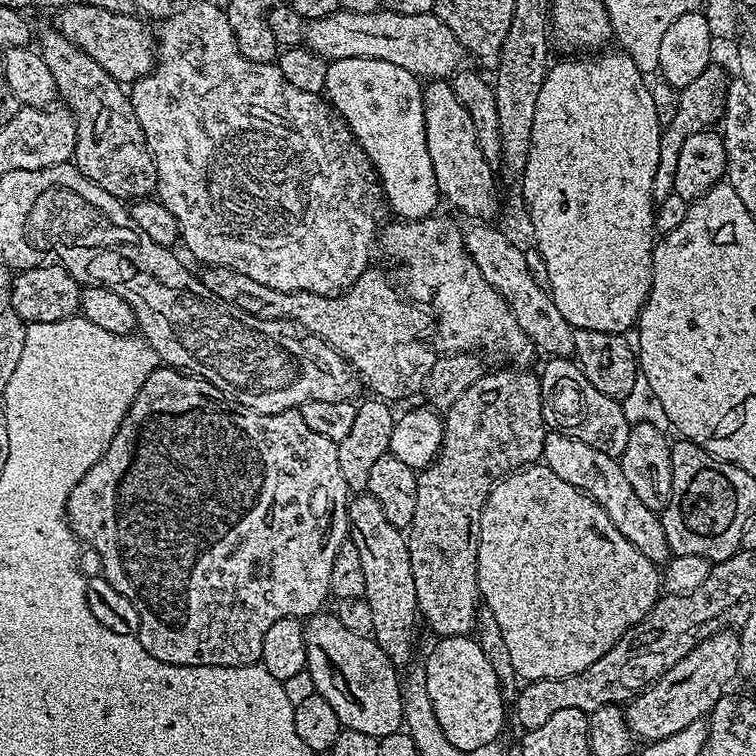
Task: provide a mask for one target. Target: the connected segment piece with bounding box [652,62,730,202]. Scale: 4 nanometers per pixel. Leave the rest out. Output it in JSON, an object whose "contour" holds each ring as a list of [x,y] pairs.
{"contour":[[[719,63],[709,64],[690,86],[680,89],[680,109],[678,114],[674,114],[674,122],[663,125],[660,133],[660,153],[658,154],[658,170],[654,170],[652,179],[652,198],[659,202],[672,193],[672,183],[674,182],[674,170],[678,170],[678,153],[682,150],[682,142],[690,138],[690,134],[711,129],[719,125],[724,118],[724,103],[727,100],[729,74],[723,72],[718,66]]]}

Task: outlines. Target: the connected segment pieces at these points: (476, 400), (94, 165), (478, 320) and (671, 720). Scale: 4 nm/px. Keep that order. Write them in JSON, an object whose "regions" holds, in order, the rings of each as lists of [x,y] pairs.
{"regions":[[[[504,366],[508,368],[500,368],[497,372],[492,370],[485,371],[484,376],[478,382],[474,382],[474,386],[470,386],[470,390],[466,390],[466,394],[462,394],[462,398],[458,398],[458,402],[454,402],[454,406],[450,406],[444,421],[444,437],[442,438],[442,446],[440,453],[432,460],[427,468],[423,469],[417,475],[418,482],[418,503],[414,506],[414,518],[412,524],[406,530],[408,538],[408,549],[410,550],[410,570],[414,570],[414,590],[416,591],[416,606],[419,615],[433,628],[437,633],[437,637],[445,636],[467,636],[476,627],[476,614],[482,607],[482,597],[480,595],[480,587],[476,581],[476,563],[478,562],[478,538],[480,537],[480,519],[482,518],[482,510],[486,506],[488,496],[495,486],[504,477],[512,472],[518,472],[521,468],[527,468],[529,464],[537,463],[544,454],[544,438],[546,435],[546,421],[542,414],[542,398],[540,397],[540,377],[535,371],[527,372],[524,368],[516,368],[520,366]]],[[[48,26],[41,36],[39,33],[38,51],[46,66],[50,66],[50,74],[54,74],[59,99],[76,118],[76,168],[86,178],[90,178],[90,182],[102,186],[102,190],[114,194],[122,201],[151,197],[156,191],[156,167],[148,149],[146,134],[142,134],[142,125],[138,123],[138,114],[134,114],[131,95],[118,81],[110,78],[110,74],[106,74],[106,70],[102,70],[102,66],[98,66],[90,54],[74,46],[74,42],[67,40],[55,27]]],[[[433,214],[425,220],[397,219],[396,224],[383,229],[382,248],[384,244],[385,254],[400,264],[399,283],[402,288],[404,283],[407,299],[432,307],[436,315],[435,343],[445,353],[493,352],[496,356],[505,356],[508,359],[505,361],[519,361],[516,360],[519,356],[533,351],[531,338],[519,326],[502,294],[486,282],[478,270],[468,253],[462,228],[440,215]]],[[[721,630],[698,642],[682,662],[670,666],[666,674],[627,701],[624,717],[633,737],[640,739],[641,736],[644,742],[665,740],[670,734],[678,734],[678,730],[686,730],[690,722],[705,719],[721,696],[729,691],[728,683],[737,679],[739,671],[740,637],[735,631]]]]}

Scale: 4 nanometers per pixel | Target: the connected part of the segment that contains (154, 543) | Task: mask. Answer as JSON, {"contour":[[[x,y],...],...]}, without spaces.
{"contour":[[[161,366],[142,382],[142,390],[134,398],[128,413],[122,418],[110,446],[86,470],[82,482],[74,486],[68,499],[66,519],[72,533],[81,545],[98,552],[104,579],[134,602],[138,610],[140,630],[138,638],[142,646],[154,658],[178,666],[226,666],[237,668],[257,663],[262,654],[262,638],[266,630],[274,626],[283,616],[311,618],[321,611],[324,599],[329,599],[330,569],[334,567],[334,554],[338,546],[349,539],[348,501],[350,493],[342,470],[338,470],[337,441],[314,434],[302,414],[295,408],[288,408],[278,414],[262,414],[242,406],[237,400],[225,396],[210,382],[193,376],[183,370]]]}

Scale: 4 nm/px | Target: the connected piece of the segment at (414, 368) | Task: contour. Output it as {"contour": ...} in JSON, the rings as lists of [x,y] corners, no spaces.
{"contour":[[[205,267],[199,278],[206,290],[251,316],[258,316],[261,320],[295,320],[309,332],[321,336],[348,361],[352,371],[372,391],[369,393],[373,397],[393,402],[404,400],[415,392],[417,395],[423,389],[438,352],[431,343],[428,345],[416,337],[416,328],[408,321],[409,305],[405,297],[395,283],[392,285],[388,281],[387,274],[376,267],[368,267],[350,287],[334,296],[274,290],[229,268]]]}

